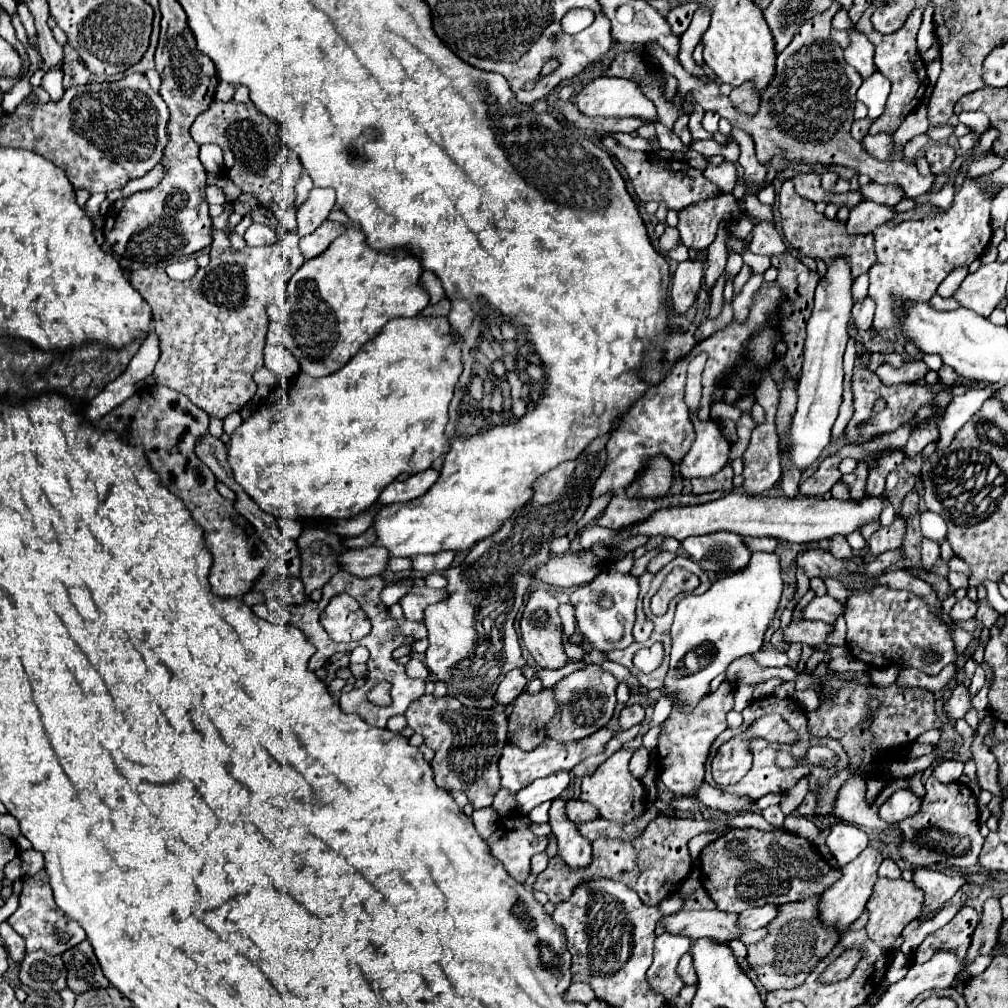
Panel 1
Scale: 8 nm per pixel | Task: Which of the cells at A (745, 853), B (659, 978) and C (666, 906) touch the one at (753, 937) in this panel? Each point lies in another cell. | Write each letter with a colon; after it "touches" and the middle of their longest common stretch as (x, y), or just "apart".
A: touches (727, 911)
B: touches (679, 935)
C: touches (672, 912)

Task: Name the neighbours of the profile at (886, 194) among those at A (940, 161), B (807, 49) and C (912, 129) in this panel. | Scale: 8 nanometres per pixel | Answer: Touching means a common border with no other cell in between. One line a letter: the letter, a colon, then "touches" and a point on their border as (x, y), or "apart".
A: apart
B: touches (891, 184)
C: apart

